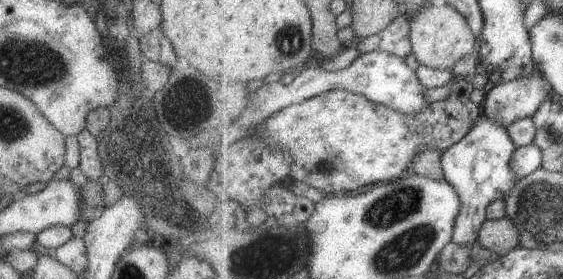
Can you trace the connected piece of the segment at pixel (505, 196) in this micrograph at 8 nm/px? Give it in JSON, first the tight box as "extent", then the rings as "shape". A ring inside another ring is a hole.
{"extent":[442,114,520,246],"shape":[[[483,114],[466,137],[444,152],[442,167],[446,179],[462,197],[462,213],[456,219],[452,242],[476,246],[481,229],[488,220],[488,206],[498,200],[509,200],[515,185],[520,181],[512,168],[513,155],[518,149],[509,129]]]}

